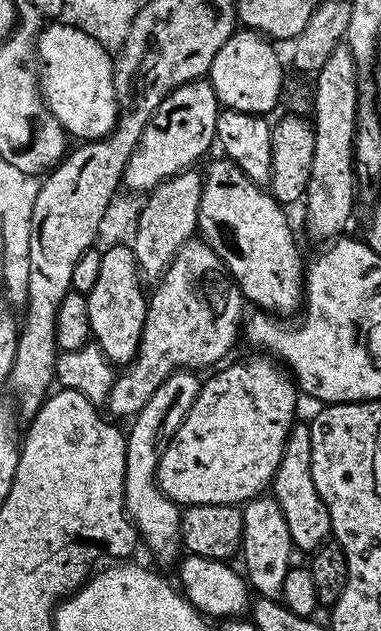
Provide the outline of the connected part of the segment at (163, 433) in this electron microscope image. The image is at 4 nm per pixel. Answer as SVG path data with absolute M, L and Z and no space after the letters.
M180 369L165 377L165 381L157 385L153 397L149 397L149 401L145 401L142 409L130 420L131 428L125 431L127 444L123 466L123 505L131 522L135 524L136 532L141 536L142 546L144 543L159 563L174 564L180 558L181 507L160 489L157 469L165 449L173 441L177 429L181 429L181 421L185 421L189 409L193 409L193 401L197 401L201 379L195 375L198 374L194 370Z

